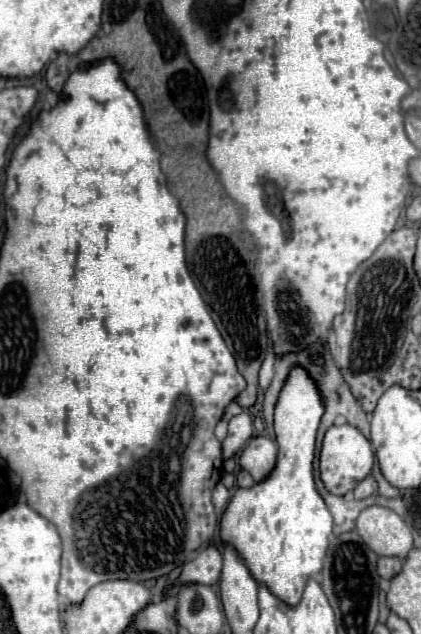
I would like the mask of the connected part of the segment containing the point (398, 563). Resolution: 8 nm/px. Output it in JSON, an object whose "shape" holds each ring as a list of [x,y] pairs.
{"shape":[[[379,557],[379,563],[377,563],[377,571],[383,579],[391,579],[401,571],[401,567],[403,567],[403,561],[399,557]]]}

